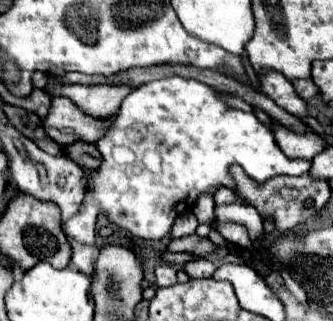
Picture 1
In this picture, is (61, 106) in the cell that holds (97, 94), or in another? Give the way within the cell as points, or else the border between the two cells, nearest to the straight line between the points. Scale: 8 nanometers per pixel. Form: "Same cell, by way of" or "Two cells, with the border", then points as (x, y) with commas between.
Two cells, with the border (56, 94), (68, 97), (85, 115), (90, 115), (98, 120), (111, 119)

